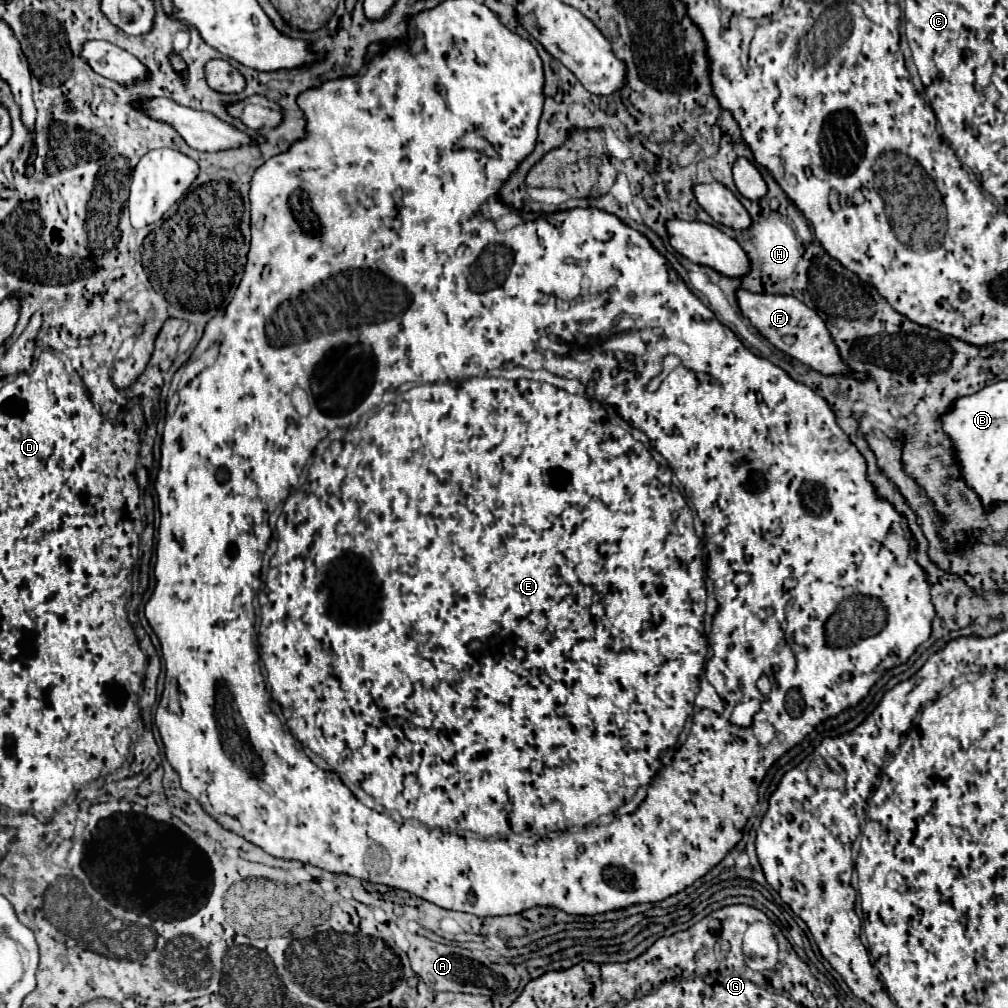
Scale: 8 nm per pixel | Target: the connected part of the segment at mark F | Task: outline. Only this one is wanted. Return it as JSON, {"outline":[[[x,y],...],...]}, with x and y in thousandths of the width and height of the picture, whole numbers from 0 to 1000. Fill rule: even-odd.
{"outline":[[[730,288],[730,298],[736,313],[740,313],[746,323],[774,349],[794,357],[806,367],[815,371],[841,371],[841,363],[833,359],[825,333],[813,313],[808,308],[802,308],[798,300],[788,294],[764,294],[764,292],[746,292],[742,288]]]}

